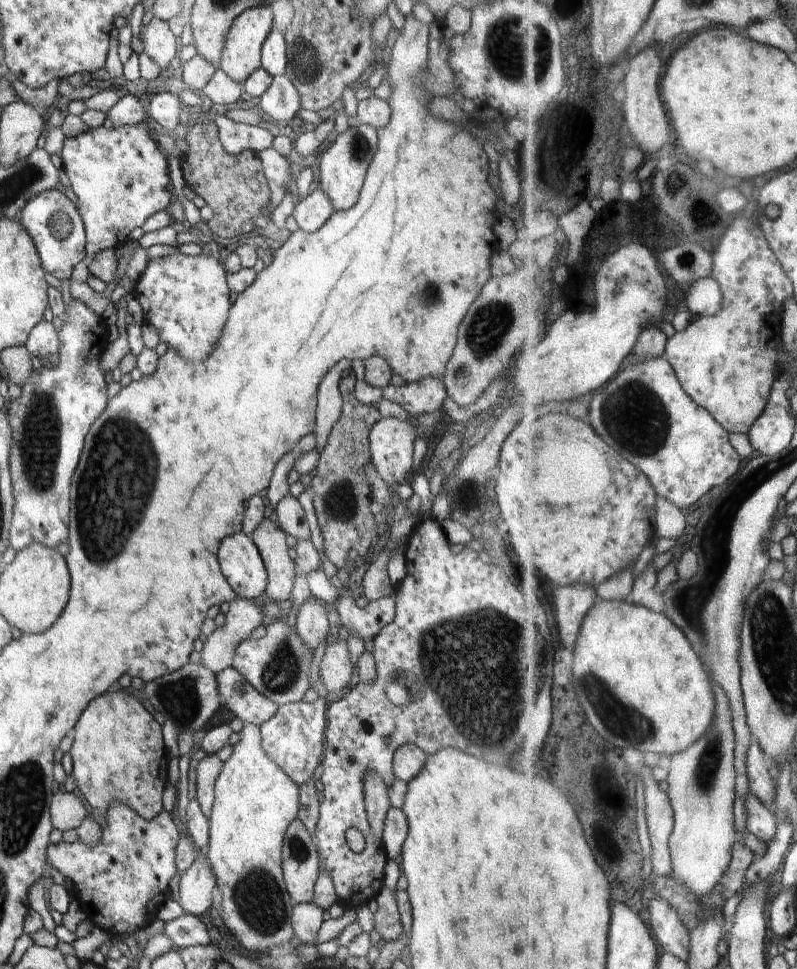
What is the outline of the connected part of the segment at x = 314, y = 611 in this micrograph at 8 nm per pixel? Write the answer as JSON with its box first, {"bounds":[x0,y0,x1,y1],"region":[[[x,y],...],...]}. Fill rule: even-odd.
{"bounds":[295,594,329,653],"region":[[[309,594],[309,598],[300,607],[295,630],[304,644],[308,645],[314,653],[318,644],[324,638],[328,638],[329,621],[327,611],[329,607],[328,604],[320,601],[312,594]]]}

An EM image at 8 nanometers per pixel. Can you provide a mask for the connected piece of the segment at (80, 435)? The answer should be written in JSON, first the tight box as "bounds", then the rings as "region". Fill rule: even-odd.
{"bounds":[6,299,109,551],"region":[[[72,299],[67,305],[65,317],[63,318],[62,330],[59,332],[59,352],[53,362],[43,363],[42,369],[36,372],[33,368],[30,377],[22,385],[22,395],[20,398],[10,400],[6,410],[7,422],[11,431],[11,446],[9,455],[9,472],[11,475],[12,493],[14,498],[13,514],[9,529],[9,546],[15,551],[27,548],[32,541],[40,542],[42,545],[57,548],[61,543],[65,543],[69,536],[69,511],[71,508],[71,479],[74,477],[82,450],[85,446],[86,434],[90,431],[92,424],[102,415],[108,405],[108,384],[106,384],[105,372],[101,368],[101,355],[109,345],[109,328],[102,316],[90,309],[83,301]]]}

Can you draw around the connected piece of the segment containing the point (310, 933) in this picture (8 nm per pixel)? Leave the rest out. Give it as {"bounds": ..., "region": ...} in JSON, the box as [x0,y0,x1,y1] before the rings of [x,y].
{"bounds":[291,903,324,945],"region":[[[314,903],[294,904],[291,915],[293,932],[308,945],[317,945],[316,936],[323,922],[324,910]]]}

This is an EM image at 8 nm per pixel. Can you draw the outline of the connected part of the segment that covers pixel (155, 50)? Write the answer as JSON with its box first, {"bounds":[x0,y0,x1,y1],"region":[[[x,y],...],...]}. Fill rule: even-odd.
{"bounds":[140,18,180,68],"region":[[[153,18],[140,34],[144,53],[160,68],[168,68],[180,52],[179,39],[170,31],[166,21]]]}

